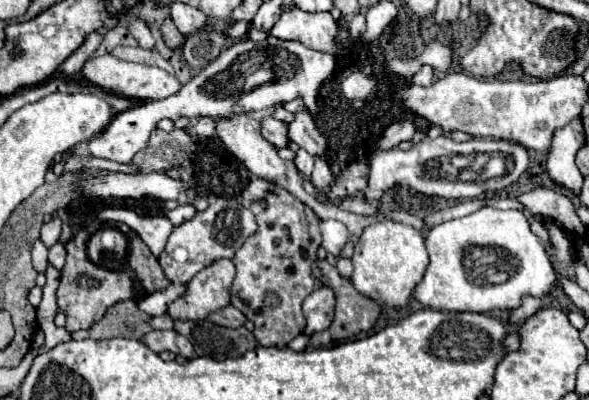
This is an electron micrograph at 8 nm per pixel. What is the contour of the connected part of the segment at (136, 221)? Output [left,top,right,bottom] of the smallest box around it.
[96,208,174,258]

